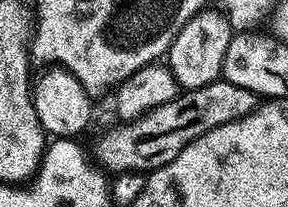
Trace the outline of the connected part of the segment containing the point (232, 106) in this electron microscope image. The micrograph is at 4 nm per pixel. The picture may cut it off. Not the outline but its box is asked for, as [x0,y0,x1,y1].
[92,80,259,172]

